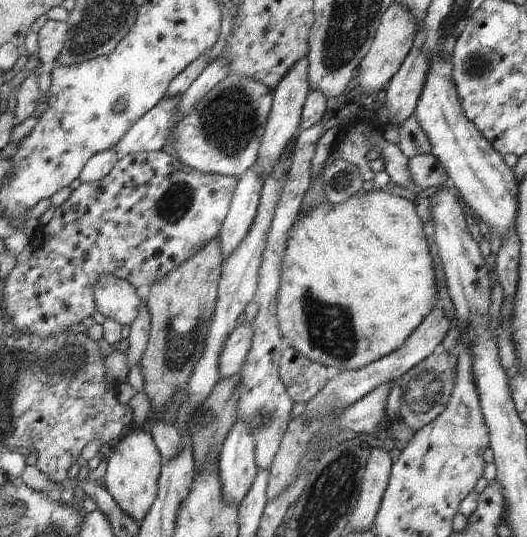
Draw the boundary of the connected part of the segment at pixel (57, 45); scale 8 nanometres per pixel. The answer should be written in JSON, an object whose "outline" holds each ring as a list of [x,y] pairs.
{"outline":[[[47,20],[47,23],[38,33],[37,56],[45,68],[56,64],[59,54],[65,48],[67,24],[59,21]]]}

